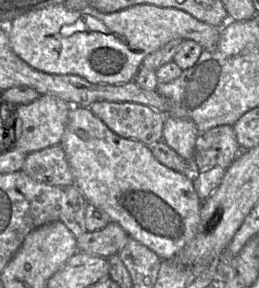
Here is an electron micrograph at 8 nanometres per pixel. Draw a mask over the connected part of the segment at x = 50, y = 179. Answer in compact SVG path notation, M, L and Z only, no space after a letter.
M61 145L28 154L21 171L32 179L51 186L64 188L75 184L66 153Z

